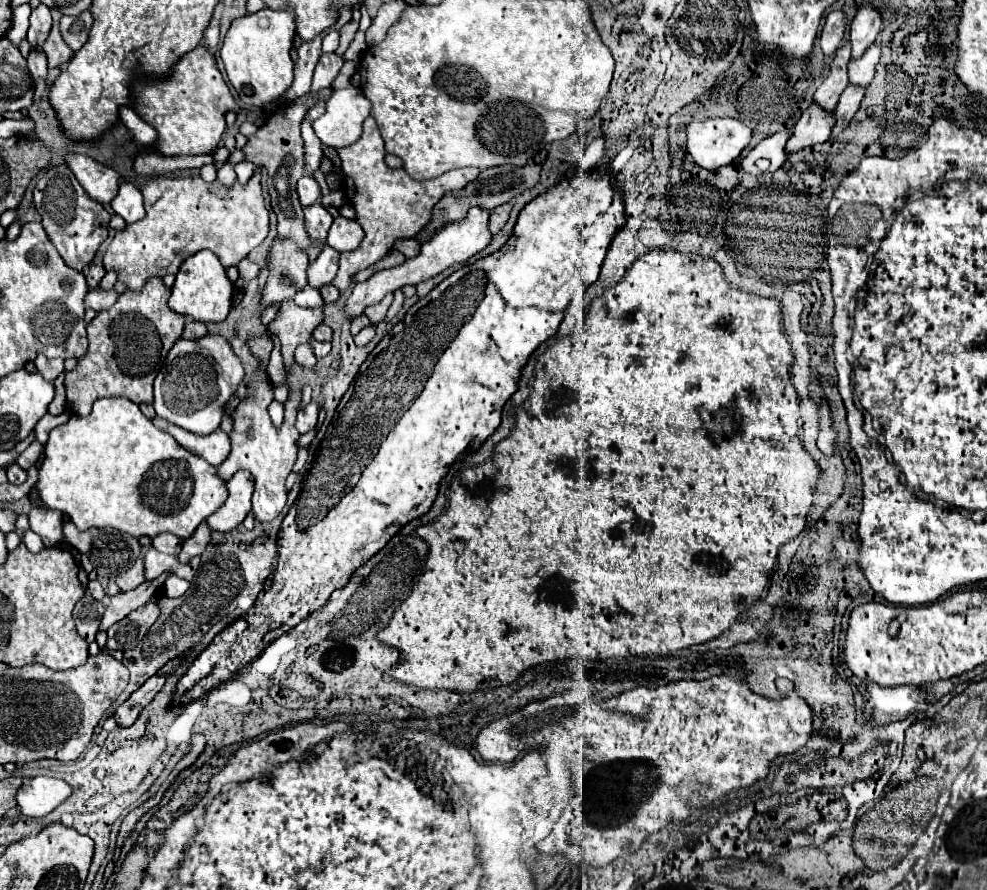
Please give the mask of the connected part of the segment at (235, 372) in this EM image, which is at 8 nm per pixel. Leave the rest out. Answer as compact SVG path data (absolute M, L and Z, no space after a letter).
M205 335L197 341L179 339L165 359L165 369L155 379L153 407L159 417L195 433L213 433L223 419L225 403L245 377L241 359L221 335Z

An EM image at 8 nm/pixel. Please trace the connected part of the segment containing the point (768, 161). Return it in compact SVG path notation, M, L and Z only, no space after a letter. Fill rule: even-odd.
M779 131L767 139L763 139L755 149L747 153L747 157L741 159L741 169L751 175L761 175L765 171L777 171L785 161L785 143L789 139L789 131Z

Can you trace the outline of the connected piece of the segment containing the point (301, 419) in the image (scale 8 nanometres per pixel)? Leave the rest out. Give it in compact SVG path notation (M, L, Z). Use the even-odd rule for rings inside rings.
M311 401L309 405L305 405L305 407L297 413L297 423L295 423L295 427L297 427L301 433L311 431L311 429L317 425L317 415L319 415L319 405Z

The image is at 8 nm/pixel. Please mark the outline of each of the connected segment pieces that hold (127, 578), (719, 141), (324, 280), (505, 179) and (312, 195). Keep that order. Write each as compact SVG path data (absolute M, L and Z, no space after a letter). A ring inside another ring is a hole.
M139 557L135 561L135 565L131 569L127 569L125 573L117 575L117 585L121 587L121 591L131 591L135 587L139 587L145 581L145 567L143 567L143 559Z
M707 119L687 125L687 151L703 169L733 163L751 141L751 129L737 119Z
M327 245L307 269L309 285L315 289L321 289L323 285L331 283L337 273L337 263L339 263L339 253Z
M527 163L523 167L513 167L513 165L501 165L501 167L491 167L479 173L479 177L471 183L467 183L467 187L459 189L459 191L449 191L447 195L443 195L439 199L441 203L441 213L445 213L445 219L441 221L441 225L449 225L453 221L459 221L467 215L467 211L471 207L481 207L485 211L493 211L495 207L511 201L513 197L517 197L519 193L523 193L525 189L531 189L537 181L539 181L539 171L541 167L537 163Z
M301 177L299 183L297 183L297 193L299 193L299 201L301 201L303 207L313 205L321 197L319 185L313 177Z

